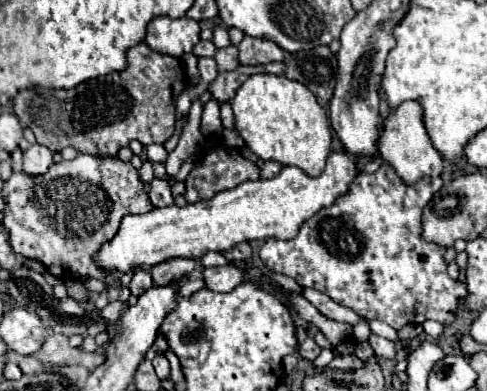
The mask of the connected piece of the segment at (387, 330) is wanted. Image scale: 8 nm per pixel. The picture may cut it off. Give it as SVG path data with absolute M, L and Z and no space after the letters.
M368 321L368 327L370 327L370 331L372 333L376 333L376 335L380 335L380 337L386 337L386 339L390 339L390 341L396 341L398 339L398 333L390 327L390 325L386 325L386 323L382 323L382 321Z

